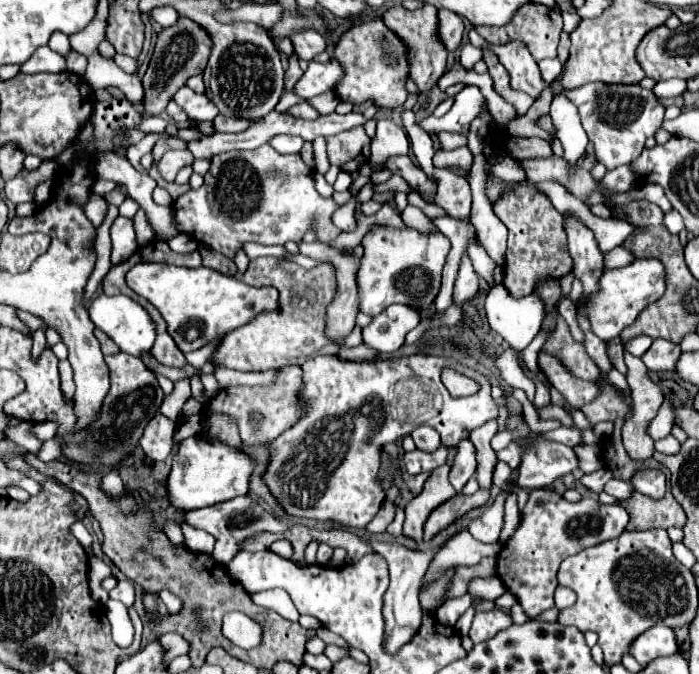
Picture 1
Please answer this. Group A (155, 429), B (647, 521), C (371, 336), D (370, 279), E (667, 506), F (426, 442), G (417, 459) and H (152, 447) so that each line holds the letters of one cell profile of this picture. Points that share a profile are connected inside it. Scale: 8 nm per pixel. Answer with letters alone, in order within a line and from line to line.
A H
B E
C
D
F
G

